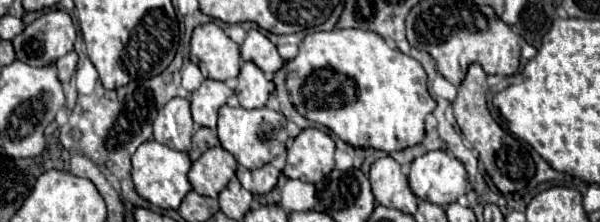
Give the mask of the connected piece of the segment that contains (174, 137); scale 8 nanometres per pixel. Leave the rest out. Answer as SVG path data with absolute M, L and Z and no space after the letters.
M175 97L157 115L153 123L153 135L157 143L163 143L177 151L191 149L193 119L189 113L189 101Z

